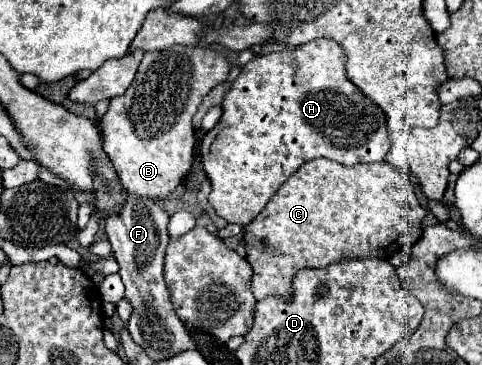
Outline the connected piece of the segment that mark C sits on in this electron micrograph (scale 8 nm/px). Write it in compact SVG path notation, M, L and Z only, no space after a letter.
M312 159L304 163L286 183L280 185L276 195L264 207L264 211L244 227L246 259L254 269L252 293L256 299L270 295L290 297L292 275L298 267L328 267L334 261L354 259L354 257L380 257L388 259L392 253L412 247L422 235L422 219L426 211L418 203L414 187L408 175L386 161L382 163L358 163L354 167L344 167L330 159Z

